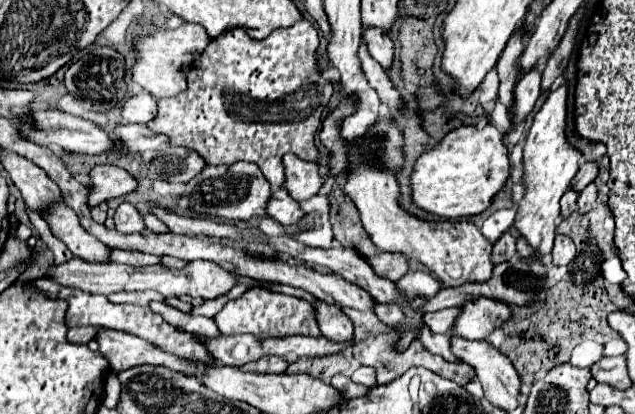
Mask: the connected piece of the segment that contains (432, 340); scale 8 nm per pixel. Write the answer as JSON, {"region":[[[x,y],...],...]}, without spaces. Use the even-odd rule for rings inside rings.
{"region":[[[424,329],[424,333],[420,333],[420,343],[424,343],[424,347],[434,353],[434,355],[440,355],[444,357],[446,361],[460,361],[456,359],[456,355],[450,351],[450,341],[448,341],[448,335],[434,335],[434,333],[428,333],[428,329]]]}

